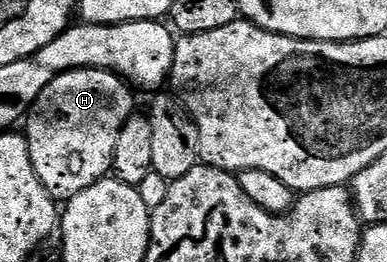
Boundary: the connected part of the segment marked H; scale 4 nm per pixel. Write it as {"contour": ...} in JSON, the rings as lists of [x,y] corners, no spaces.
{"contour":[[[72,70],[60,74],[55,80],[51,80],[51,84],[47,84],[47,88],[43,88],[27,115],[23,137],[31,152],[31,164],[43,188],[47,188],[53,199],[73,198],[110,173],[119,132],[135,112],[132,93],[134,91],[129,83],[109,70]]]}

